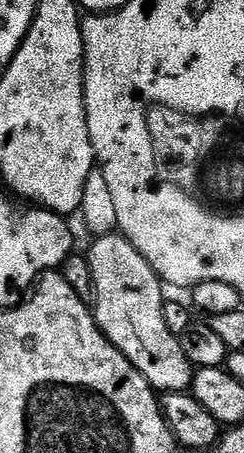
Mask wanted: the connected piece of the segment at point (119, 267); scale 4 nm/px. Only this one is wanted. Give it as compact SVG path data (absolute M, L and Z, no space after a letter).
M120 232L98 236L93 243L89 253L87 252L92 281L91 312L96 317L101 332L148 379L154 390L162 394L186 392L192 386L195 369L190 365L187 355L183 355L180 337L176 337L169 330L167 319L163 319L163 307L167 297L166 294L161 294L161 278L147 263L147 259L143 259L143 255L139 255L139 251L135 251L132 243L121 236Z

